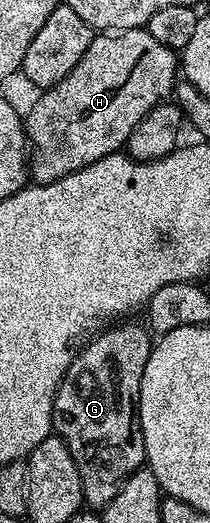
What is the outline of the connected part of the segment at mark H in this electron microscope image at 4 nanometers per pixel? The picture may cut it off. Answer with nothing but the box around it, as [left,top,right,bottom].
[24,27,179,182]

